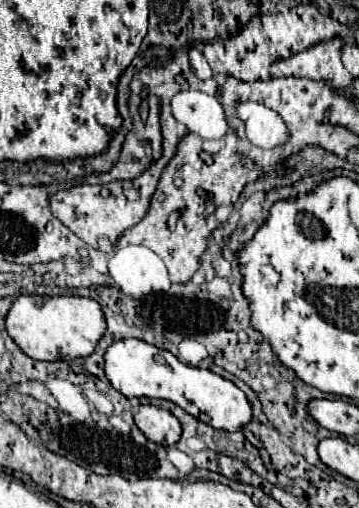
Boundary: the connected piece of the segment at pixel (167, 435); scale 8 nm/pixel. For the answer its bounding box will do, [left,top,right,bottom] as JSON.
[135,405,181,445]

